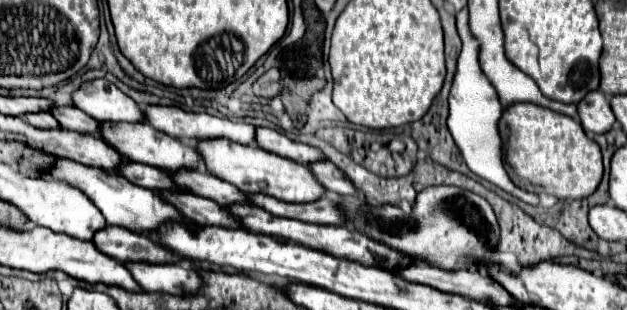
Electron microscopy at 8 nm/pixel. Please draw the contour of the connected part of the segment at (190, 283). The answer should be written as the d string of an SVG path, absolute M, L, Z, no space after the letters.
M126 262L124 264L132 278L144 290L172 290L172 294L180 294L180 290L198 290L200 278L196 278L194 270L184 270L174 262L166 264L150 264L150 262Z

